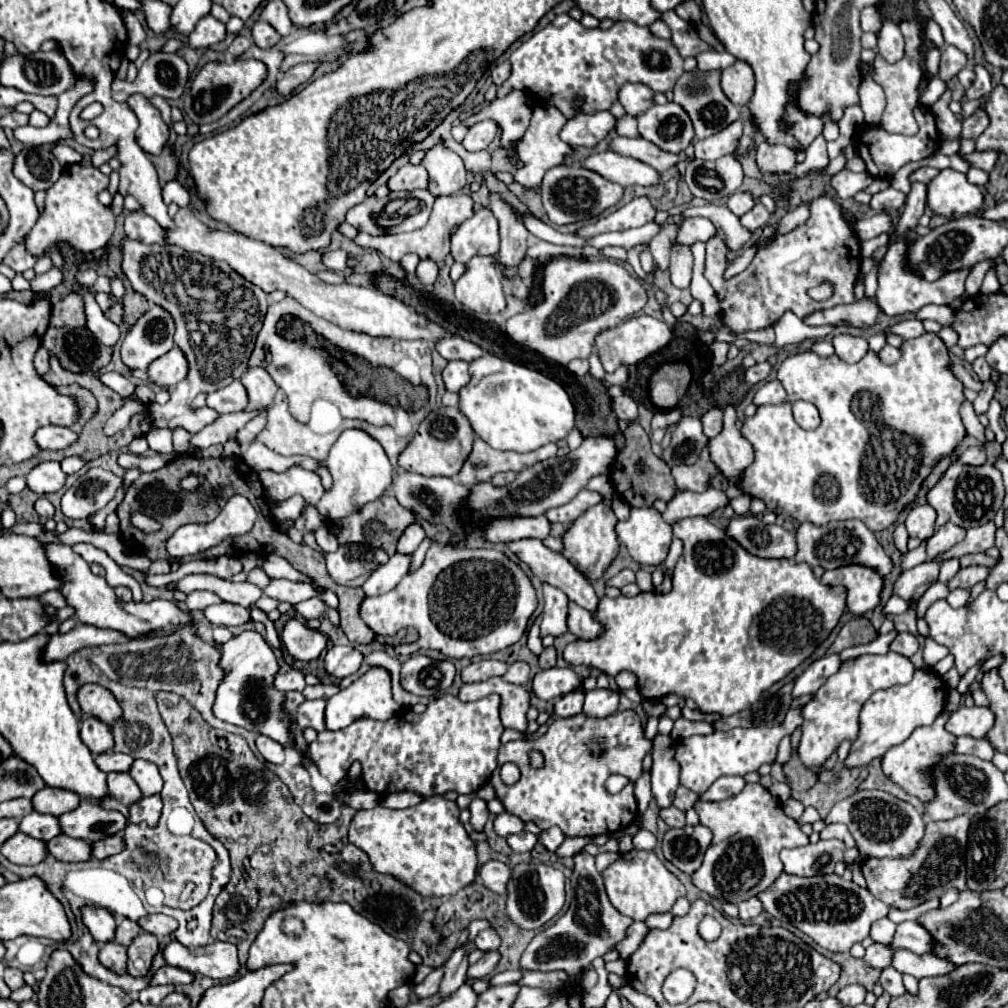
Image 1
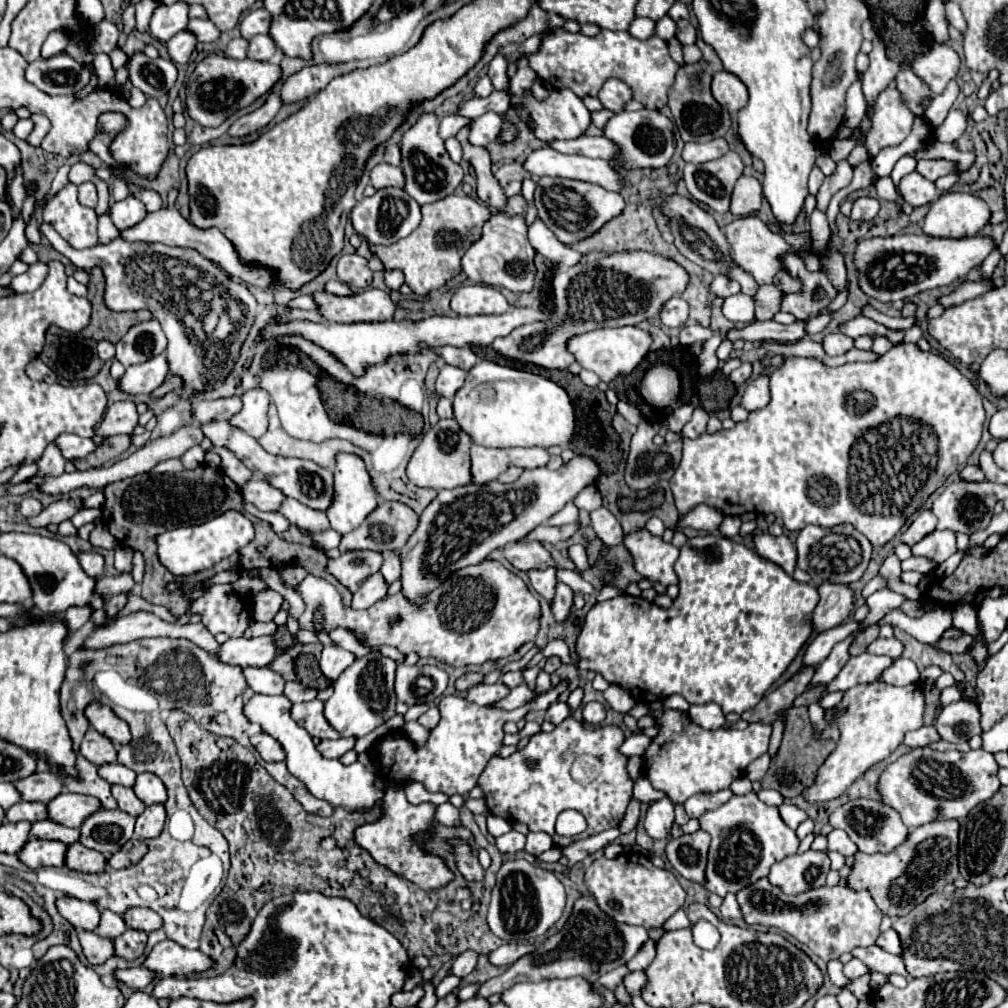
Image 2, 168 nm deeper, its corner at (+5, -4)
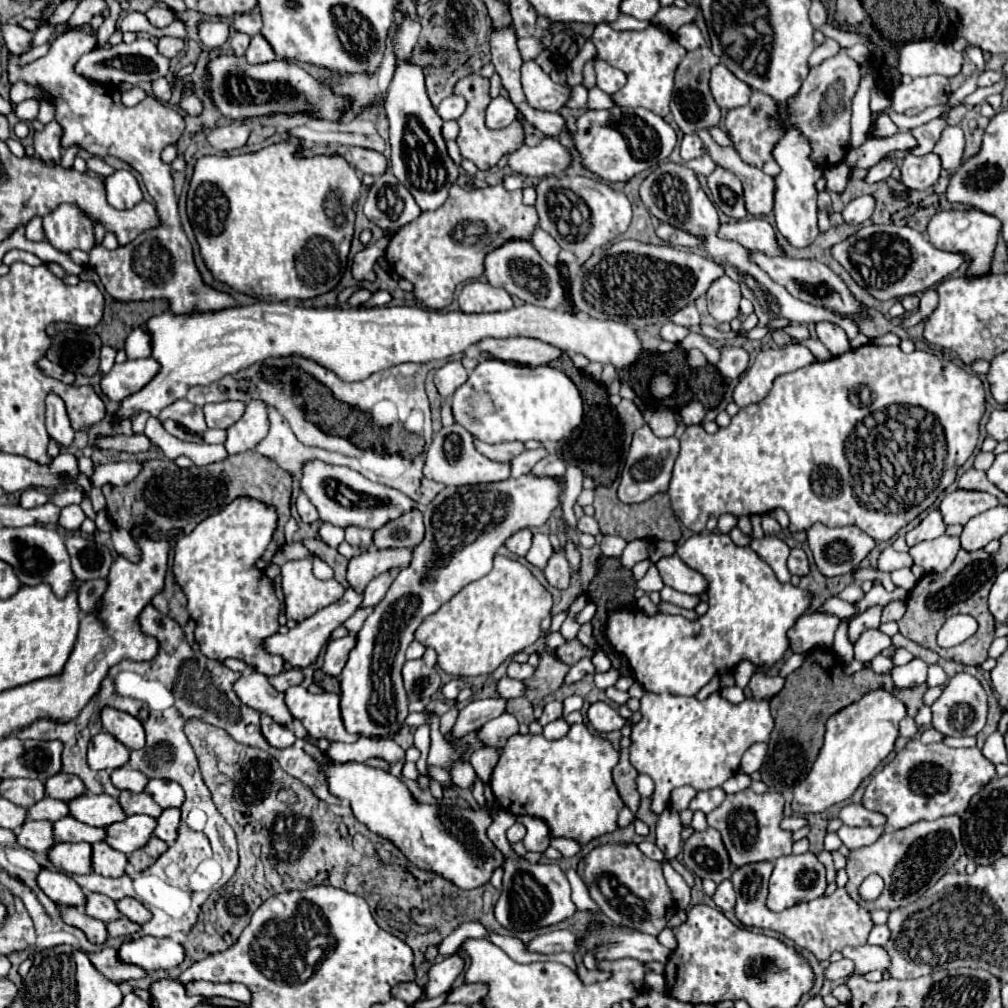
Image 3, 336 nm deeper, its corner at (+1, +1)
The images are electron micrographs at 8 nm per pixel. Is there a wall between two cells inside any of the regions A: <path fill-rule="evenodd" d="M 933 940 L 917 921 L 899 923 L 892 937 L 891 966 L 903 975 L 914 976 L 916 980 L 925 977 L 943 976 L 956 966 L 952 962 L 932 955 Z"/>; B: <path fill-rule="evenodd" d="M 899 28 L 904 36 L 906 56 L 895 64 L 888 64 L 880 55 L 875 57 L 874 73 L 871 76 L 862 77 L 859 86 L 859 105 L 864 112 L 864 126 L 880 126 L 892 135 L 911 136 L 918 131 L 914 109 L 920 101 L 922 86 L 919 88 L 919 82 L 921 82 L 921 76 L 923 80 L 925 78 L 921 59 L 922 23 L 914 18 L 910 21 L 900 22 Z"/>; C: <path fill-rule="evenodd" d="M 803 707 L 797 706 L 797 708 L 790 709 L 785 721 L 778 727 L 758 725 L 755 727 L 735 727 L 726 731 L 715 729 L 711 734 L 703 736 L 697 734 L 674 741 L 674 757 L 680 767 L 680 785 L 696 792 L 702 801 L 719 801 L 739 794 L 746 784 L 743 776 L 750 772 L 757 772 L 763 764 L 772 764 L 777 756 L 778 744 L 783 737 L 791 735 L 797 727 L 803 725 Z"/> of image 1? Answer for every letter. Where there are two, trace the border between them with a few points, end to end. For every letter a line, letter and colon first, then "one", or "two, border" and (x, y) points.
A: two, border (892, 948), (904, 948), (916, 954), (931, 953)
B: two, border (871, 75), (882, 88), (885, 96), (885, 107), (881, 115), (880, 125)
C: two, border (742, 777), (740, 775), (722, 775), (699, 795)

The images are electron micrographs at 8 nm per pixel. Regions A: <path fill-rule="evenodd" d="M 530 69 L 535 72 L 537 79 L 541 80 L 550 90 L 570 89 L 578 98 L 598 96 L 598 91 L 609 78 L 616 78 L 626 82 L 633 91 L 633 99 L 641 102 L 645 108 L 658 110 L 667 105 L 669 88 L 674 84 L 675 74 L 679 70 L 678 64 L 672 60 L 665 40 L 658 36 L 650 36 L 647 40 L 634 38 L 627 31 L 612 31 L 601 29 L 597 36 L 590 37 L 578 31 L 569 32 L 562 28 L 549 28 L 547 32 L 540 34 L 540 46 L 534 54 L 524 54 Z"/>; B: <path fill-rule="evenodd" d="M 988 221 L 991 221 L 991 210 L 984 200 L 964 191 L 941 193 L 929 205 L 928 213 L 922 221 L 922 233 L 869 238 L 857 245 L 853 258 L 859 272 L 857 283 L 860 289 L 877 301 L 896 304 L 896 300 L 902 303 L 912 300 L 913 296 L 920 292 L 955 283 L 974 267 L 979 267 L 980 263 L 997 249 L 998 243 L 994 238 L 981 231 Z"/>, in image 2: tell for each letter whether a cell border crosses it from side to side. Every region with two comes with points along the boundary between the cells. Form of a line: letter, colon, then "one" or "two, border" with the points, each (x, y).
A: one
B: two, border (981, 231), (956, 238), (935, 237), (922, 233)

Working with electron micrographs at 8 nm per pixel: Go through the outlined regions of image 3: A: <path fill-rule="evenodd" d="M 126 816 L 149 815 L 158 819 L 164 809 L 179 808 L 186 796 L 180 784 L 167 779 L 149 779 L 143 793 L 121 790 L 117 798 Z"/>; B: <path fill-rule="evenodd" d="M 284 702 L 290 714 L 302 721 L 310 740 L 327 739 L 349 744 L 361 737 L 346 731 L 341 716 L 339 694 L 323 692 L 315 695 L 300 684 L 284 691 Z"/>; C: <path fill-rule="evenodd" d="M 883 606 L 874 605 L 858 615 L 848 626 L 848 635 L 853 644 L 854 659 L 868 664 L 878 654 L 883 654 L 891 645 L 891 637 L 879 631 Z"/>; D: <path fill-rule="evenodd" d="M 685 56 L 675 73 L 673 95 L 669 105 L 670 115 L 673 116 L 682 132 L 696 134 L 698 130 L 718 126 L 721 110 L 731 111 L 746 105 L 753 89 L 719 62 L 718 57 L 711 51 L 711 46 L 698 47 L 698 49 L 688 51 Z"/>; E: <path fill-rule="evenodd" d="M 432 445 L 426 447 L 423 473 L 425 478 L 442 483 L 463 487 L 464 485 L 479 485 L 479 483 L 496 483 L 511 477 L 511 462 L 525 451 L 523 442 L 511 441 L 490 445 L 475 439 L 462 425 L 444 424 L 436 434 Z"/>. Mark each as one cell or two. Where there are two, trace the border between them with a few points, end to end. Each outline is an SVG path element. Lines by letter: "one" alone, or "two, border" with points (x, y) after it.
A: two, border (144, 792), (154, 800), (163, 809)
B: one
C: two, border (878, 628), (869, 627), (853, 644)
D: two, border (719, 62), (710, 70), (708, 86), (713, 100), (721, 109)
E: two, border (475, 439), (472, 442), (473, 445), (488, 458), (510, 462)

